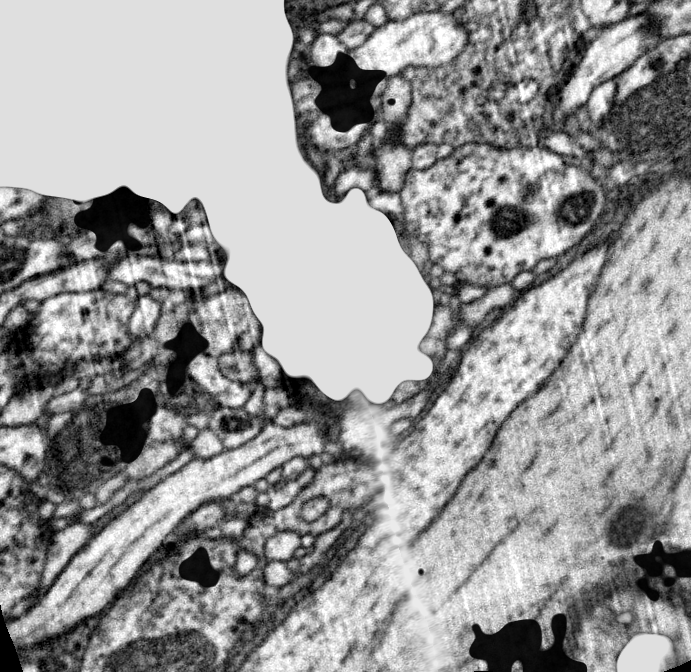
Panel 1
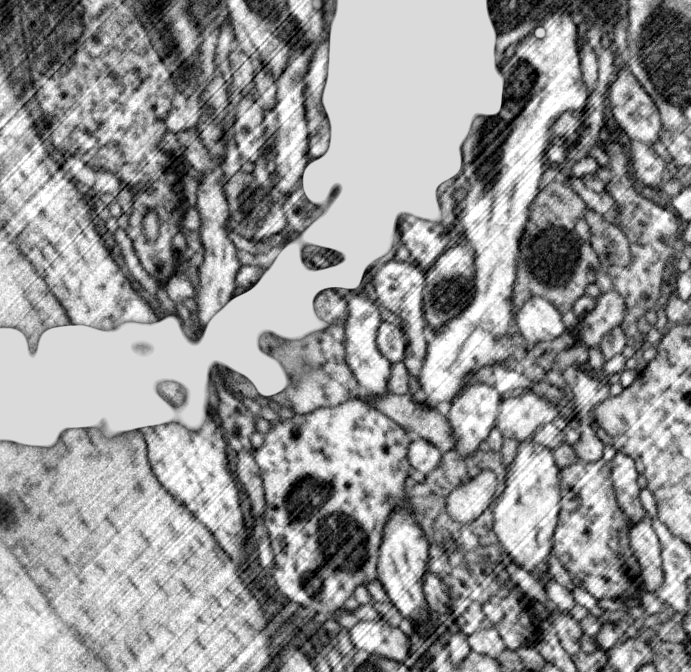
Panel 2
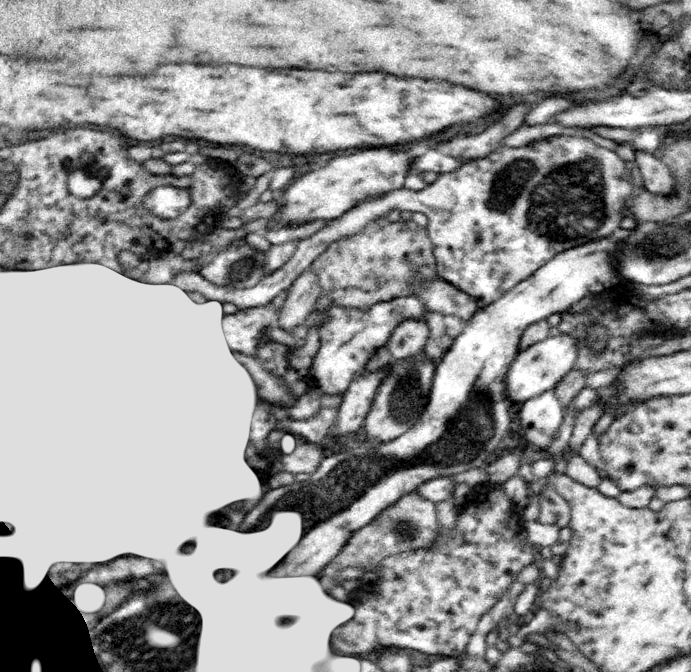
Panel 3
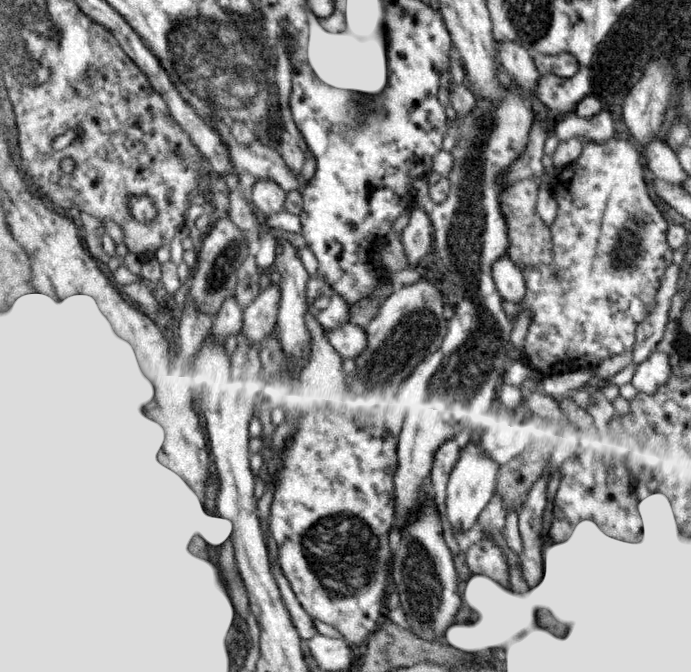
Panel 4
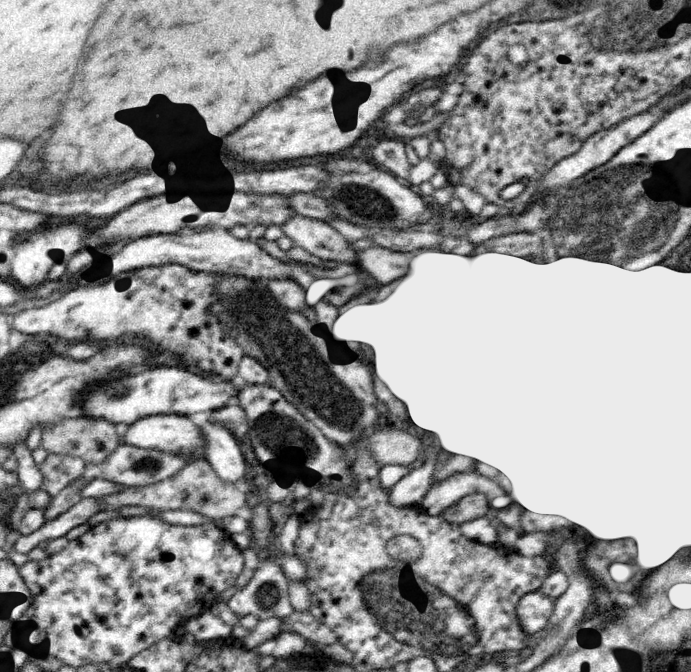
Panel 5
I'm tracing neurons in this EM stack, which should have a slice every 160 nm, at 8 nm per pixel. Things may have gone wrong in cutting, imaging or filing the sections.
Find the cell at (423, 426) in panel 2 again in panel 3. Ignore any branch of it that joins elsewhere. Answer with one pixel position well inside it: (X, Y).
(437, 296)

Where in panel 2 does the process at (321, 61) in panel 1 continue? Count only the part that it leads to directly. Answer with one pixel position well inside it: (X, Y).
(521, 417)

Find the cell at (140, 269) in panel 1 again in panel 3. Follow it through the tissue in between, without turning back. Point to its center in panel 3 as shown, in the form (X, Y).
(349, 341)

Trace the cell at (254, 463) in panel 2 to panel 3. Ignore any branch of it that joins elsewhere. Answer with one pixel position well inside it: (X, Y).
(466, 150)

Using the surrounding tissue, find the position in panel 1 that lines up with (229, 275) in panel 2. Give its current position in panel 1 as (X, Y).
(333, 418)

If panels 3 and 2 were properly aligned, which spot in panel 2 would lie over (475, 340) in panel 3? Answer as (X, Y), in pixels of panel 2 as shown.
(410, 399)

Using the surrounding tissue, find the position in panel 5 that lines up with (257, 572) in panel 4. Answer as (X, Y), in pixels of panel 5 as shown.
(114, 233)

